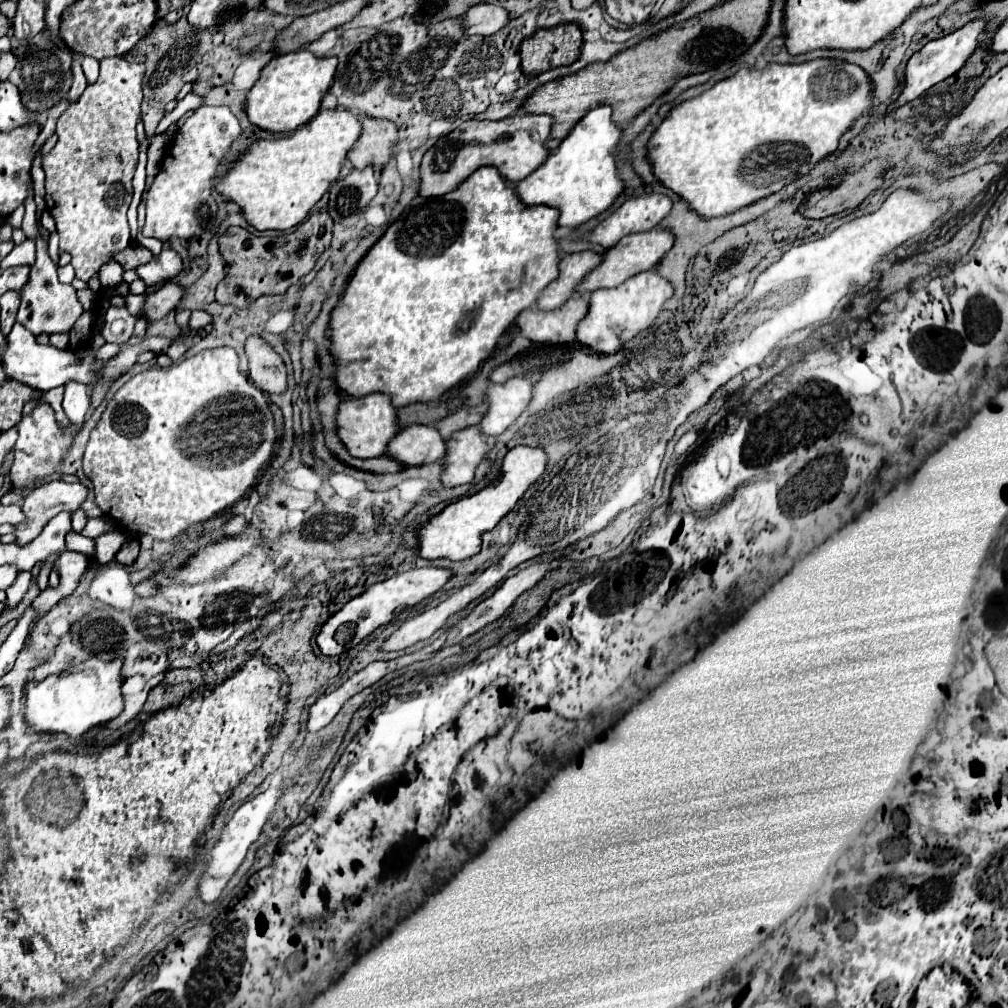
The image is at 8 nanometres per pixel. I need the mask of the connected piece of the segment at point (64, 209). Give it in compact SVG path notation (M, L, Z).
M109 57L101 61L99 79L87 85L79 101L75 101L57 121L57 145L43 159L45 179L45 203L47 211L57 223L59 233L59 253L69 253L71 265L75 267L77 279L89 281L101 265L113 261L113 255L131 245L127 209L133 197L133 173L139 157L139 143L135 137L135 127L141 117L141 81L145 67L141 63L131 63L125 57Z

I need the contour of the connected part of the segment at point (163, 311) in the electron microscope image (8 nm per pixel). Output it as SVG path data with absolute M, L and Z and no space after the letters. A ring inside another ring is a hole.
M169 281L157 293L147 295L147 303L143 307L143 317L149 321L157 321L165 317L169 311L179 307L179 301L185 297L185 287Z

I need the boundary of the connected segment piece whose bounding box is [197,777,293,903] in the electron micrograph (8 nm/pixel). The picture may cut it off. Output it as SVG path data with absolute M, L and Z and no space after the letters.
M287 777L287 779L283 779L279 785L271 785L269 789L265 789L265 791L259 793L257 797L253 797L251 801L245 801L245 803L235 811L233 819L225 825L225 829L223 829L217 845L205 855L205 859L207 859L207 869L205 869L203 877L199 879L199 889L197 889L199 897L201 897L205 903L211 903L211 901L219 899L219 895L221 895L223 887L227 885L227 881L229 881L231 875L237 871L237 867L243 863L249 845L259 839L265 821L267 821L269 815L275 811L277 801L279 801L279 799L285 795L285 791L289 791L291 787L293 787L293 779Z

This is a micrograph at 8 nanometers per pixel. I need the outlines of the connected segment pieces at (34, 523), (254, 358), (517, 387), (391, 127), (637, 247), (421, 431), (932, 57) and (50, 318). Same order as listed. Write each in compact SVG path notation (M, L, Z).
M61 479L49 481L37 489L33 489L23 499L23 513L27 513L27 521L15 527L17 543L25 545L33 541L43 527L53 519L57 513L77 511L83 501L87 499L89 489L81 483L65 483Z
M249 335L245 341L245 353L255 387L269 395L283 395L287 391L287 369L271 343L267 343L261 335Z
M513 377L501 385L489 385L487 403L489 411L479 423L487 437L497 437L507 431L517 417L527 409L533 397L535 383L531 377Z
M365 117L361 125L363 133L347 157L355 169L371 165L375 171L381 171L389 163L393 147L397 145L397 127L391 121L373 117Z
M651 229L651 231L643 231L643 233L633 233L633 235L627 235L623 237L617 245L613 245L605 255L603 255L603 261L601 265L591 271L589 277L585 277L579 285L579 293L589 293L589 291L597 291L597 289L603 289L603 287L617 287L621 285L623 281L627 281L629 277L637 275L637 273L643 273L643 271L649 271L653 267L659 265L661 257L669 253L669 249L673 247L673 241L675 235L669 231L669 229Z
M409 425L391 439L387 455L405 465L437 463L447 455L447 441L433 425Z
M973 19L967 25L963 25L961 29L949 33L949 35L929 41L921 51L917 51L909 59L909 63L907 63L907 71L905 71L905 91L899 95L899 99L893 105L889 105L887 111L893 111L893 109L897 109L903 103L913 101L915 97L919 97L921 93L925 93L935 83L947 79L949 75L953 75L955 71L959 71L967 63L967 57L971 57L971 53L975 53L975 49L979 47L979 37L985 35L985 29L987 29L987 19Z
M38 231L36 238L36 262L31 268L29 281L21 291L21 307L17 311L17 323L27 327L33 335L41 333L69 333L75 321L81 317L83 307L77 299L77 289L69 283L61 283L55 273L55 265L48 254L48 244Z

